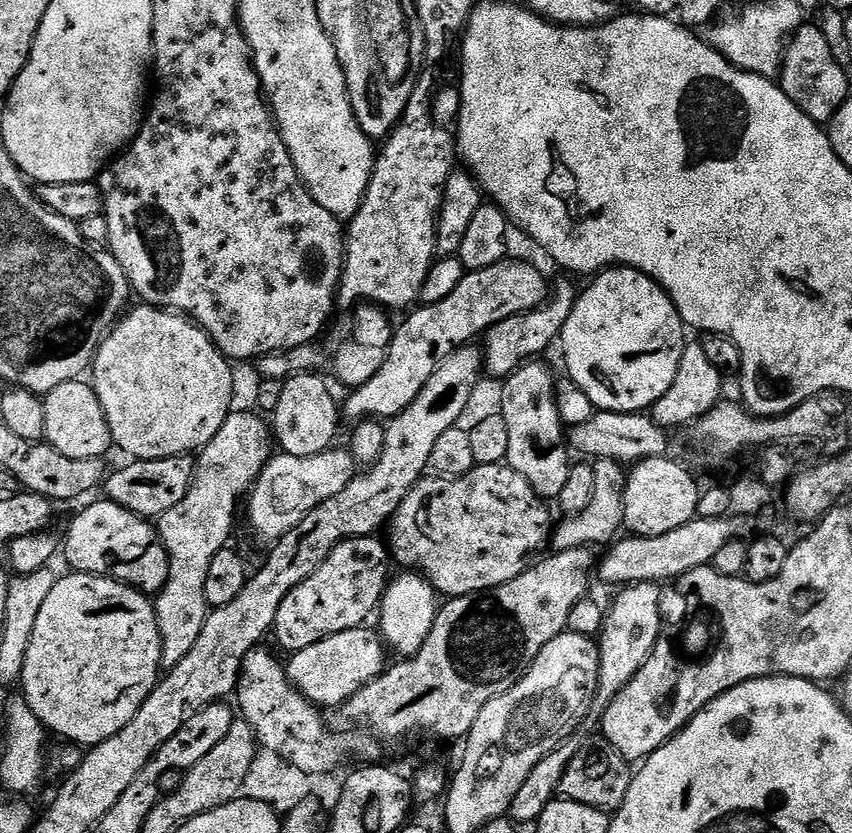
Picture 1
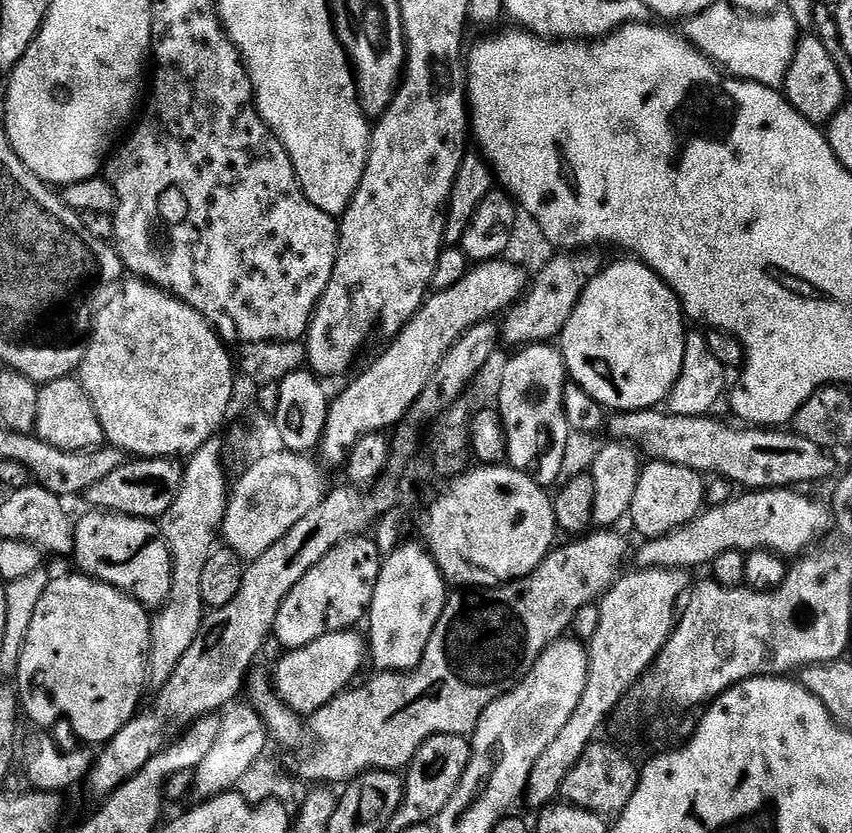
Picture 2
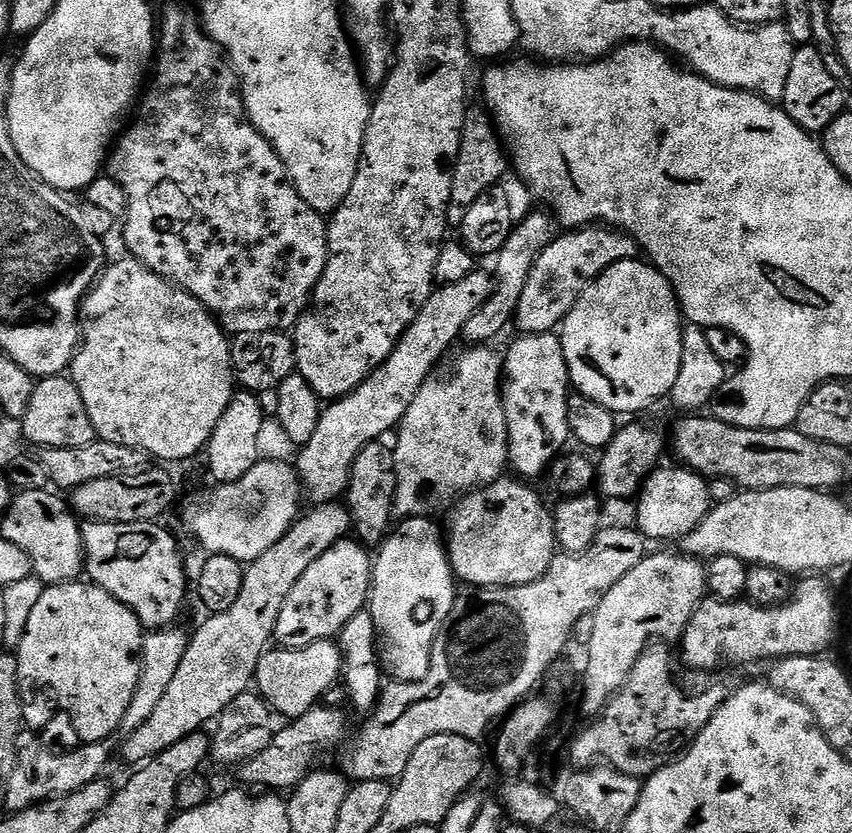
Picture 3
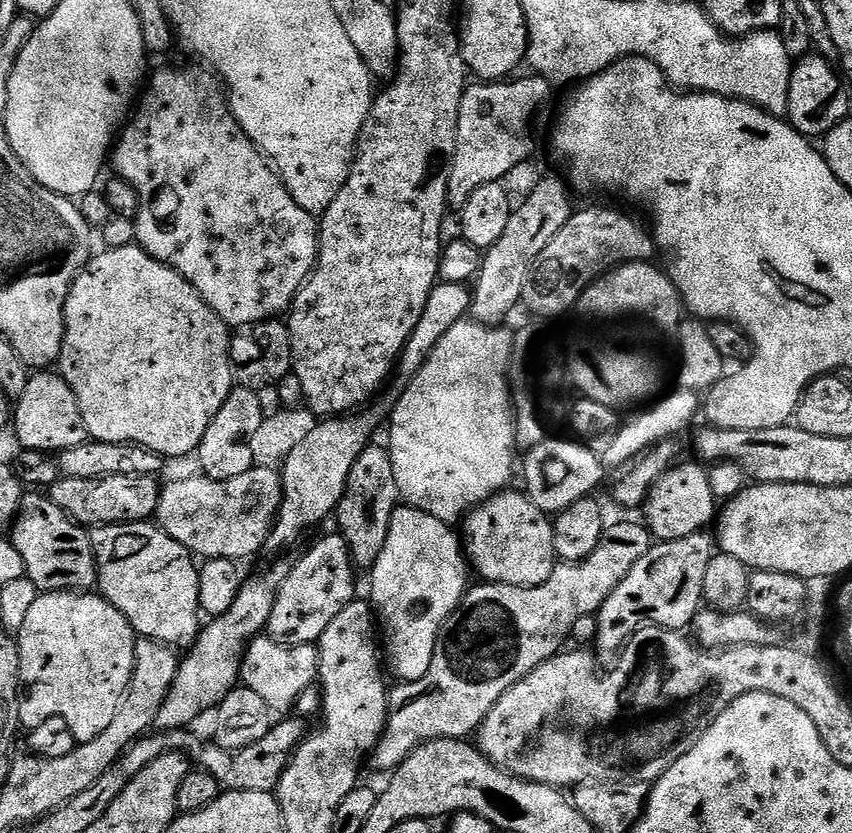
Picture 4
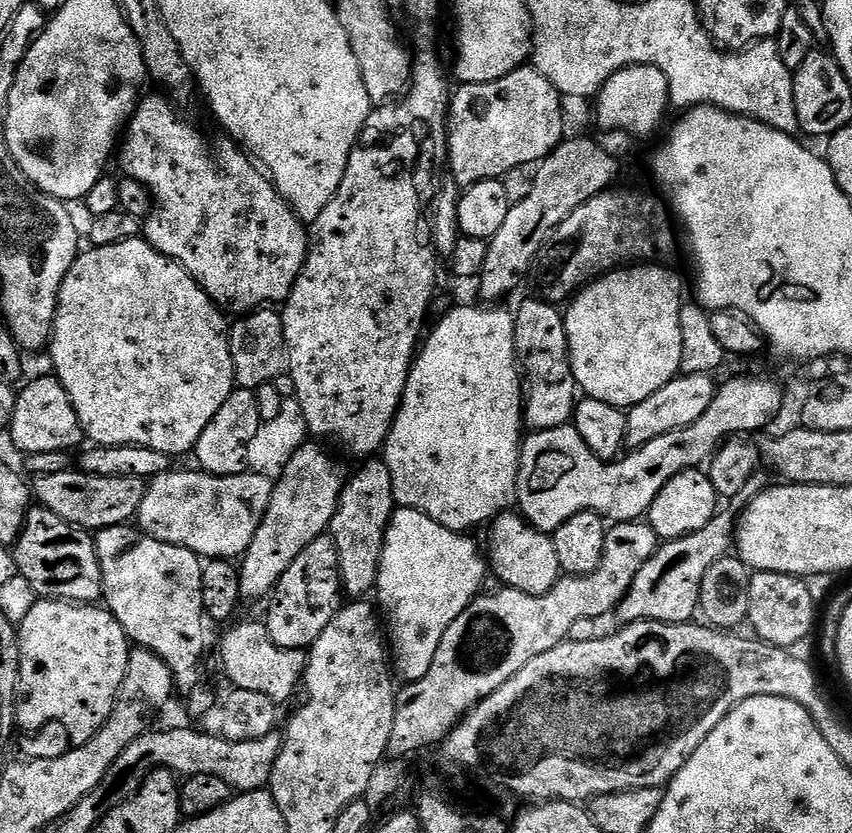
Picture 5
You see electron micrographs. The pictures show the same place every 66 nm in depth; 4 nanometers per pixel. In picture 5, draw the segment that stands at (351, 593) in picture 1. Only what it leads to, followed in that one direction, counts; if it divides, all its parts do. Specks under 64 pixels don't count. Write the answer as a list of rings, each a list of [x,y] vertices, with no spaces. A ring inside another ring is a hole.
[[[325,534],[314,538],[314,542],[310,542],[310,546],[306,546],[306,550],[302,550],[302,554],[298,554],[298,558],[294,558],[294,562],[290,562],[290,570],[286,570],[286,574],[282,574],[282,578],[267,597],[267,604],[268,617],[263,617],[262,623],[268,631],[270,642],[274,642],[274,646],[279,648],[301,650],[311,648],[312,643],[318,638],[318,634],[322,634],[322,630],[326,630],[326,626],[330,626],[330,618],[334,618],[334,614],[339,612],[342,607],[338,550],[334,546],[331,535]]]

